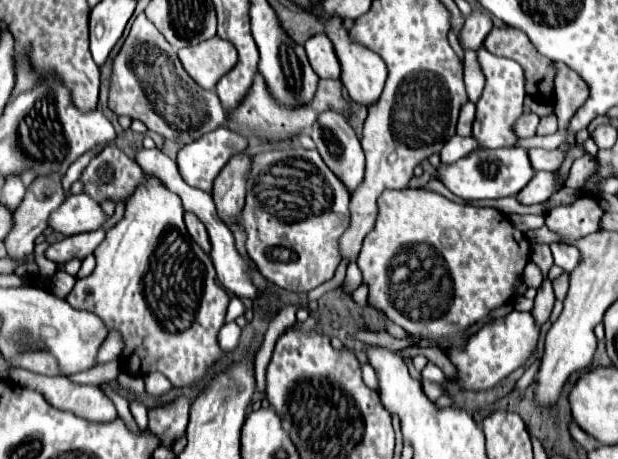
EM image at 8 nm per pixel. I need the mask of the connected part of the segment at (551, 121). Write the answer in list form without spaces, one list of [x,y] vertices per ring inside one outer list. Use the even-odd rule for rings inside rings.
[[[551,112],[549,116],[541,118],[541,122],[537,126],[537,134],[547,136],[547,134],[555,134],[555,132],[557,132],[557,116]]]

